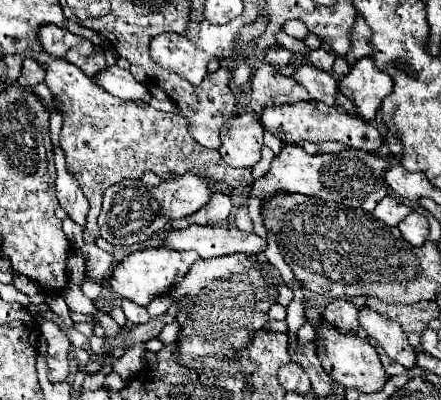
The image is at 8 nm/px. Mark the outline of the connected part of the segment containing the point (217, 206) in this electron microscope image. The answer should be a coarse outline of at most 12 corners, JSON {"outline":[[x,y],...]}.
{"outline":[[213,193],[197,213],[171,221],[169,227],[215,225],[229,217],[231,197]]}

